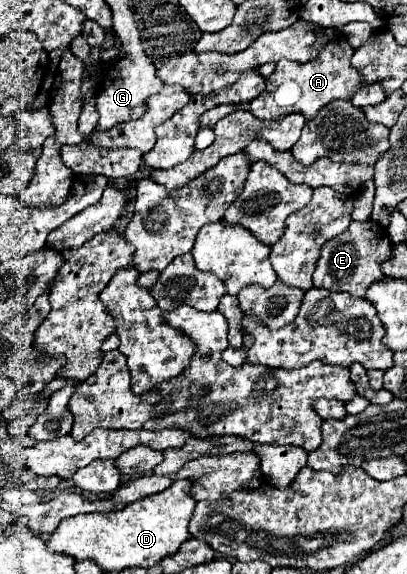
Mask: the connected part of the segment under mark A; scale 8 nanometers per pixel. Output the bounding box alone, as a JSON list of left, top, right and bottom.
[250,38,362,120]

